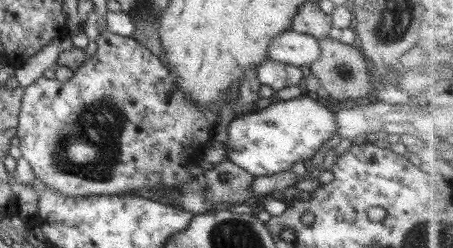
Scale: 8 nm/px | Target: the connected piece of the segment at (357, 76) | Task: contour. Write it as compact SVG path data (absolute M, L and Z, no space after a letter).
M328 36L319 38L320 47L319 59L313 62L313 65L307 67L306 73L311 73L328 97L333 102L353 102L355 98L365 98L371 92L373 79L370 75L370 67L368 62L352 45L343 45L339 42L331 40Z

